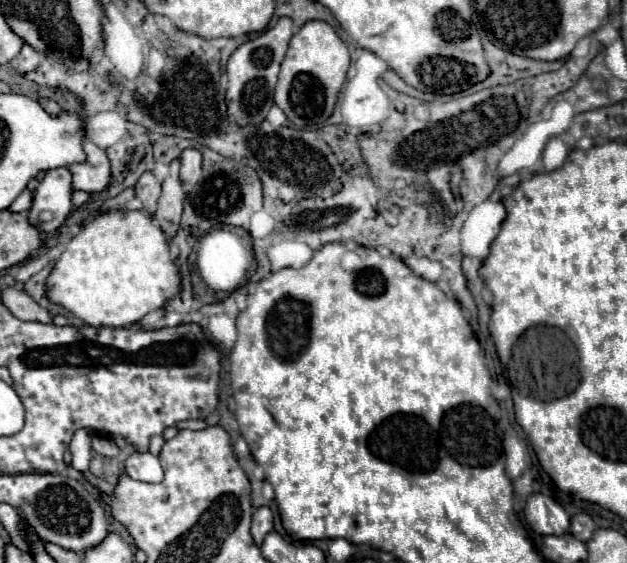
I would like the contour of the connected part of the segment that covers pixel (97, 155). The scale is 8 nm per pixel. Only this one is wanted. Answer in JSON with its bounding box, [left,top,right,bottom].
[67,138,111,192]

